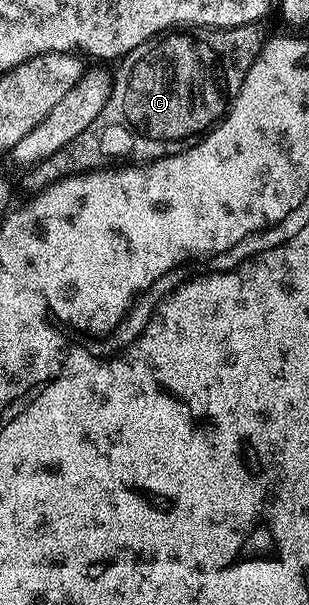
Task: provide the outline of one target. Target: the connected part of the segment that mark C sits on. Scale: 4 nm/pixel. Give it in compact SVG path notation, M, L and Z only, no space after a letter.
M247 24L237 28L169 30L150 37L142 42L142 46L134 46L134 50L119 61L120 69L114 72L110 98L106 98L102 114L98 114L98 118L94 118L94 122L74 138L74 142L66 142L66 146L50 154L50 158L31 165L20 180L21 186L28 194L43 192L59 180L97 171L101 167L100 156L120 160L116 162L151 162L193 148L197 140L227 113L228 105L240 93L244 75L256 61L262 47L262 35L258 29L256 24Z

